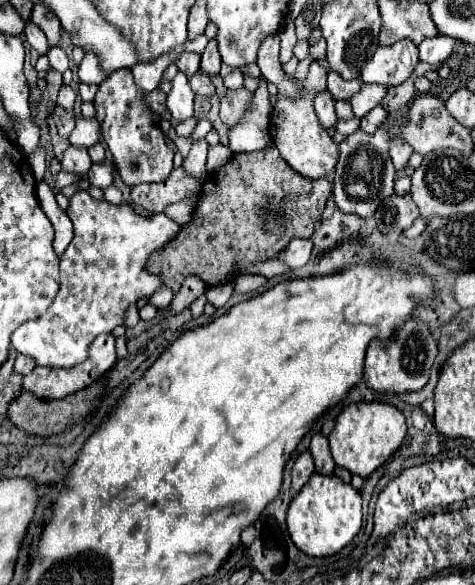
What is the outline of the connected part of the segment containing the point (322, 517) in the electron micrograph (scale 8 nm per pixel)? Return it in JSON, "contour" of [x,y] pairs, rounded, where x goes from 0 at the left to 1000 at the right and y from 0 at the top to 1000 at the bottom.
{"contour":[[[657,810],[648,827],[627,841],[606,868],[606,909],[627,940],[657,954],[712,947],[762,903],[762,851],[741,827],[724,827],[707,814]]]}

